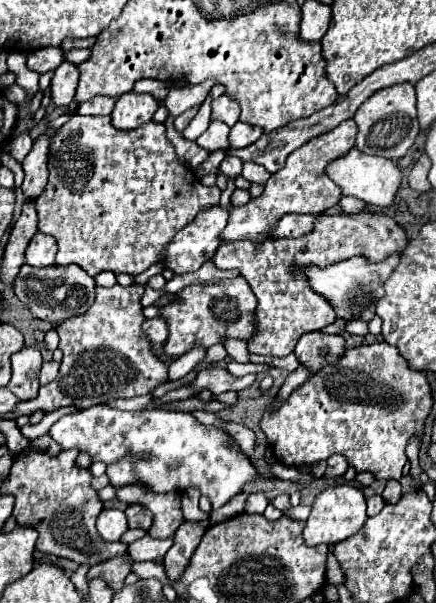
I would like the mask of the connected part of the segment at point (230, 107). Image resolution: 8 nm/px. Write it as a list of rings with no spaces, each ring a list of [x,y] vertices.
[[[219,96],[213,102],[213,114],[211,114],[211,118],[213,120],[221,120],[227,126],[233,126],[239,120],[239,106],[237,106],[237,102],[231,100],[231,98],[227,98],[227,96]]]

